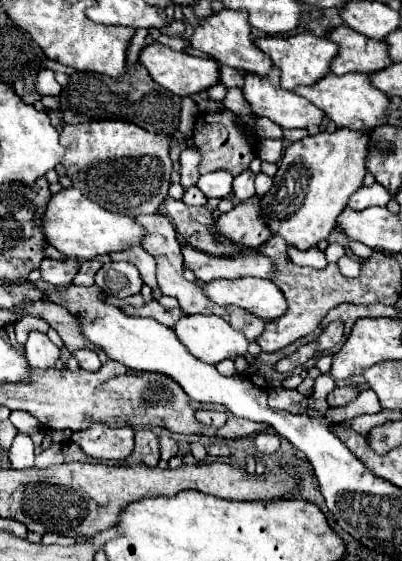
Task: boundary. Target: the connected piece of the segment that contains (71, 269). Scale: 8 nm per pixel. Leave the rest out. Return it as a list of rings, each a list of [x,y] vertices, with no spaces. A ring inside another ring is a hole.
[[[45,258],[39,270],[41,270],[41,278],[43,278],[45,282],[67,286],[67,284],[71,284],[73,276],[77,274],[79,262],[77,262],[77,260],[59,262],[59,260],[53,260],[53,258]]]

